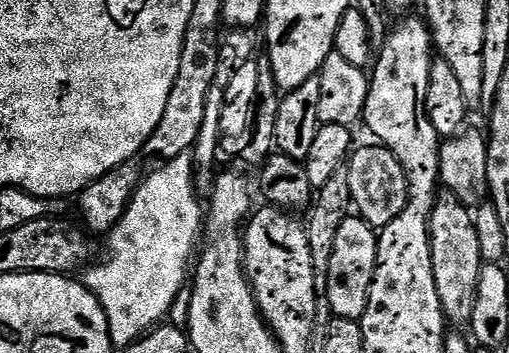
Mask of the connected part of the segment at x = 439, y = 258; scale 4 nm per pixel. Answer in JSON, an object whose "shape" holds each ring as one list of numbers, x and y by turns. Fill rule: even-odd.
{"shape":[[444,192,436,200,436,214,431,216,428,228,434,284,437,285,444,316,450,322,468,324,478,304,480,269,483,264,472,212,451,192]]}

